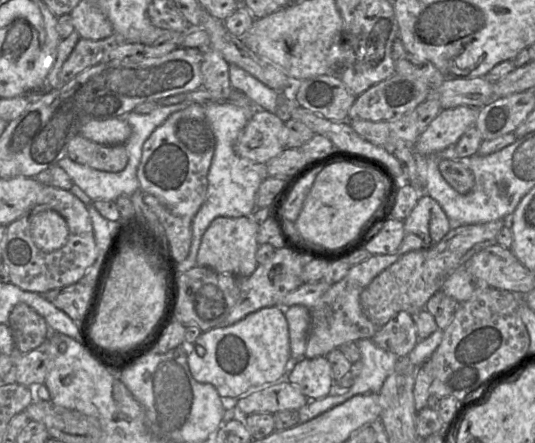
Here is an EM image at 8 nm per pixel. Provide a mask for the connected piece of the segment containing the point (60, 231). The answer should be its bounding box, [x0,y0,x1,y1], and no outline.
[30,210,68,252]

